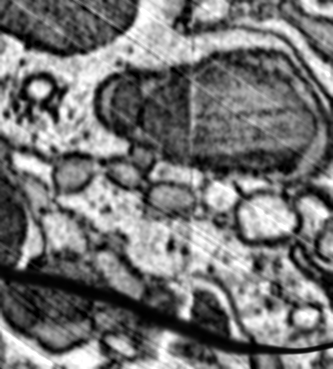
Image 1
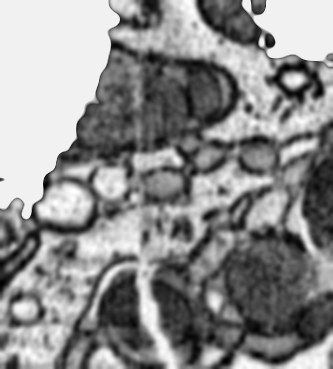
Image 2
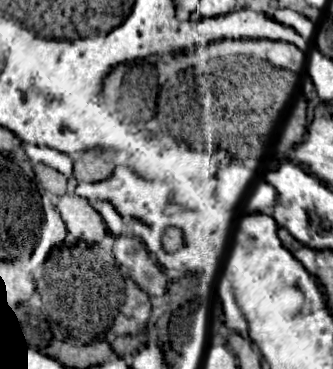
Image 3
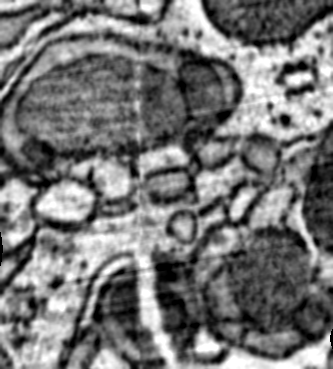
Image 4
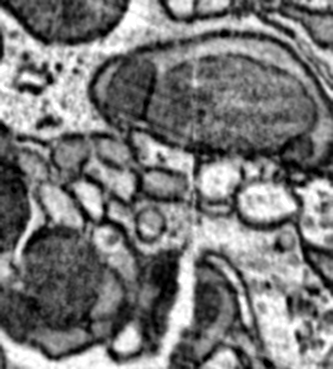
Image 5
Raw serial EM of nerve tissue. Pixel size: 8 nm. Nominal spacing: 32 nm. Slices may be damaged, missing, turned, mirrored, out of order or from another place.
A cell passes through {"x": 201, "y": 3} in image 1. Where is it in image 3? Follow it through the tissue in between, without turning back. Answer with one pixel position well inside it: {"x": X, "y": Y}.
{"x": 218, "y": 1}

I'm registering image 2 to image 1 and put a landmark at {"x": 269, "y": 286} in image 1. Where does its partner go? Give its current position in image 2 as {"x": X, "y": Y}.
{"x": 61, "y": 274}

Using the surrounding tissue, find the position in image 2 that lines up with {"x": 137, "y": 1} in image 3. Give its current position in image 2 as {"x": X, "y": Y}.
{"x": 200, "y": 3}

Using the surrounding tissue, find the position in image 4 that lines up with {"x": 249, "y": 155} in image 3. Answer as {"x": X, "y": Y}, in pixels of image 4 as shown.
{"x": 100, "y": 153}

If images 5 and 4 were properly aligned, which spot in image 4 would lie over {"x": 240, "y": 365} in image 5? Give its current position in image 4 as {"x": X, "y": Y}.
{"x": 92, "y": 365}

